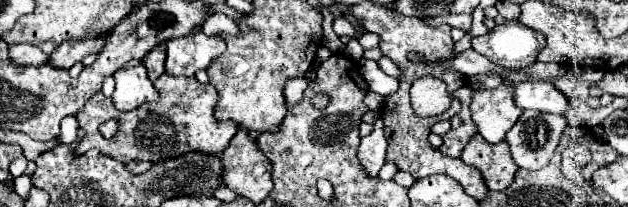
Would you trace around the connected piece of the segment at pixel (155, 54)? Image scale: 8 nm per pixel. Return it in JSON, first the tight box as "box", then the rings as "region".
{"box":[145,46,165,80],"region":[[[157,46],[153,48],[153,52],[149,52],[147,60],[145,60],[145,68],[149,72],[151,80],[157,80],[163,72],[165,72],[165,46]]]}

